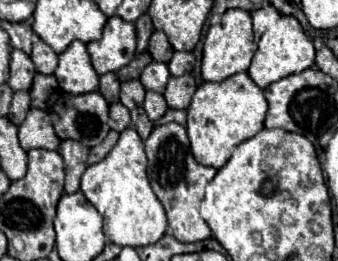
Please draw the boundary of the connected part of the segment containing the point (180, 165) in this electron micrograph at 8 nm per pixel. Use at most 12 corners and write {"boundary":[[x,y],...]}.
{"boundary":[[182,124],[144,142],[148,180],[168,232],[200,242],[212,232],[198,206],[216,168],[190,152]]}

